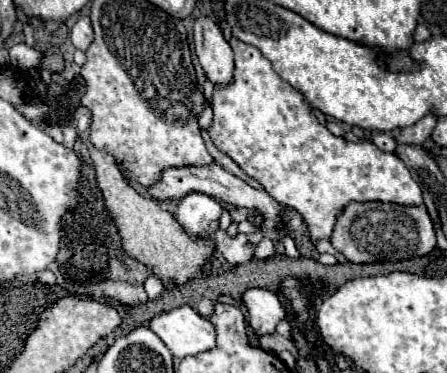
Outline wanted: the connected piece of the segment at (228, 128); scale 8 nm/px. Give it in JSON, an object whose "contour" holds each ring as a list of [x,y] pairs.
{"contour":[[[231,39],[229,45],[235,53],[233,83],[229,83],[225,91],[215,89],[213,93],[213,125],[209,129],[209,135],[215,147],[229,155],[249,177],[257,179],[275,201],[301,213],[309,227],[311,241],[329,239],[341,207],[345,207],[349,201],[423,205],[421,187],[413,181],[409,169],[395,153],[379,151],[369,139],[351,143],[343,137],[335,137],[325,125],[315,119],[311,105],[303,99],[303,95],[275,73],[271,61],[265,59],[257,47],[245,45],[237,39]]]}

